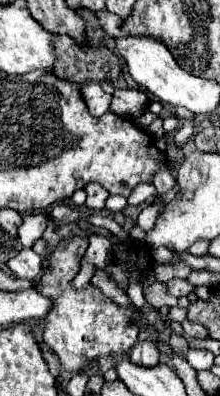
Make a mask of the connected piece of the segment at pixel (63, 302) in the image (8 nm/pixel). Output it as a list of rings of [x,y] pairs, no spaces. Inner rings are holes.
[[[65,238],[57,244],[57,248],[49,256],[49,268],[37,280],[35,290],[47,298],[51,298],[53,306],[45,316],[43,342],[59,356],[61,366],[69,372],[81,372],[87,360],[101,356],[123,356],[131,346],[137,344],[139,328],[135,324],[131,308],[119,308],[109,296],[105,296],[99,288],[89,286],[83,290],[75,290],[71,280],[79,272],[79,262],[85,256],[89,242],[87,238]]]

